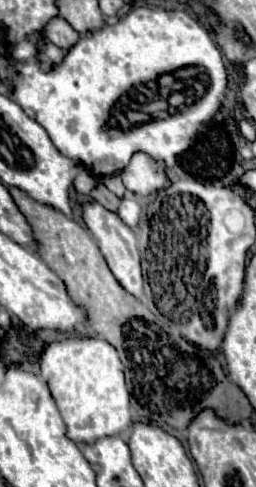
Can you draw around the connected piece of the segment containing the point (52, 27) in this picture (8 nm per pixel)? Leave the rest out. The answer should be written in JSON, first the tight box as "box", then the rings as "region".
{"box":[45,16,81,50],"region":[[[57,16],[57,20],[51,20],[47,24],[45,38],[63,50],[71,50],[79,42],[81,34],[77,30],[73,30],[73,26],[65,18]]]}

